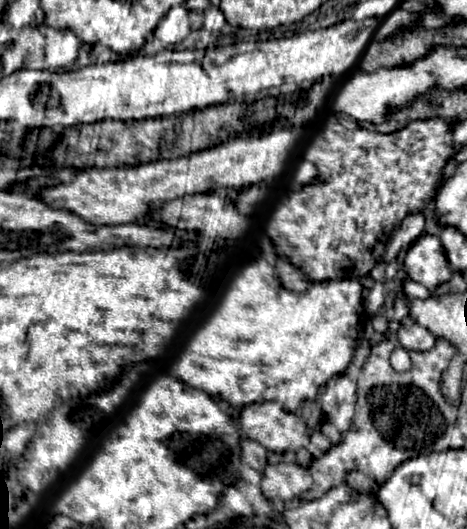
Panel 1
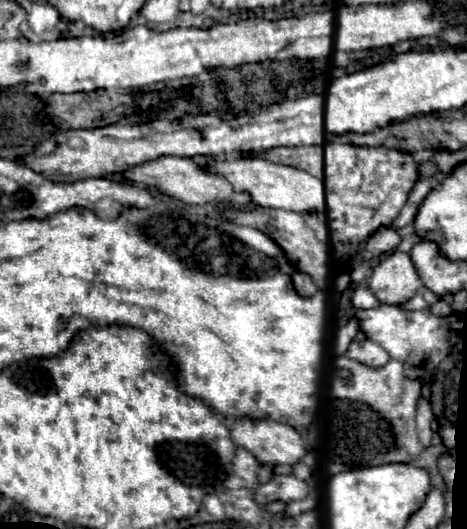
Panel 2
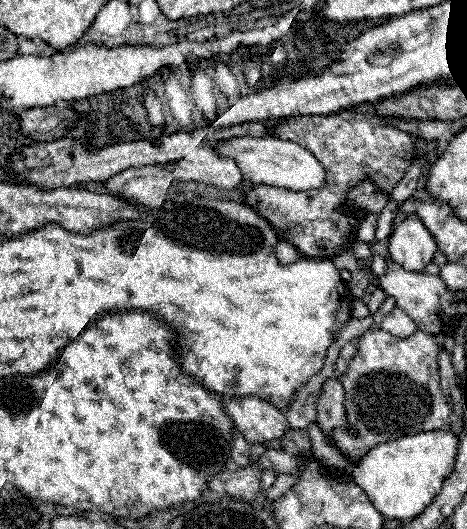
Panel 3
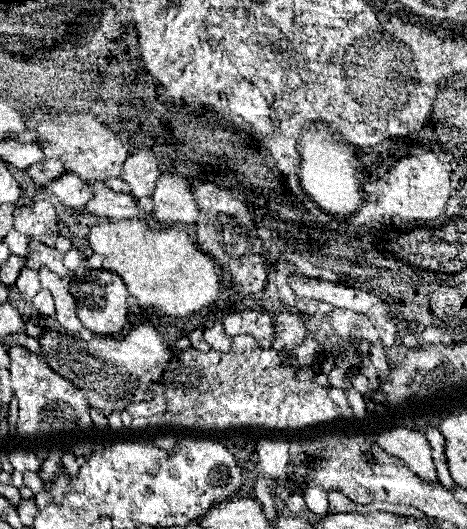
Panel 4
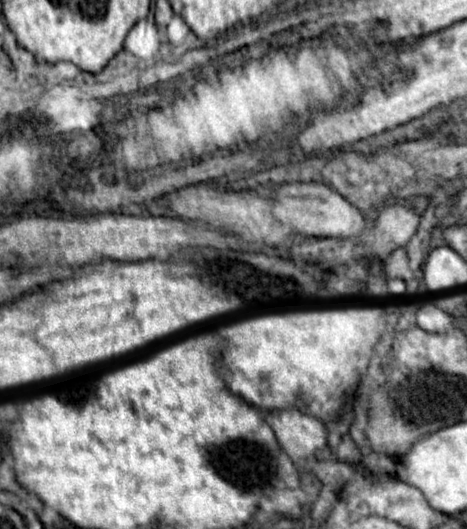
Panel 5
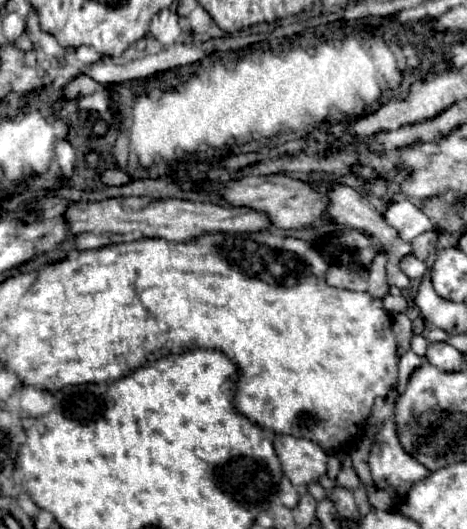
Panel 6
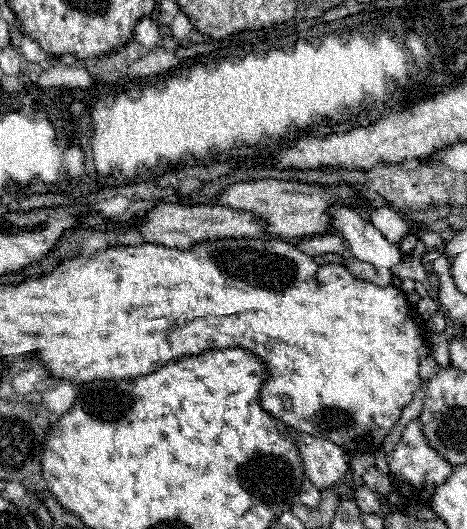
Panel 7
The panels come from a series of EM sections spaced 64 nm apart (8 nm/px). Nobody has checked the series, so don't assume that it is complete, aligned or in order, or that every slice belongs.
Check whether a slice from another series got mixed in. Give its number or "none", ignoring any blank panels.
4

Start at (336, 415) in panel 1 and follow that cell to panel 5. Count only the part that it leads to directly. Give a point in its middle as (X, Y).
(384, 434)

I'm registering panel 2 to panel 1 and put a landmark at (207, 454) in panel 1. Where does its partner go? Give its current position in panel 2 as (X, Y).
(188, 458)

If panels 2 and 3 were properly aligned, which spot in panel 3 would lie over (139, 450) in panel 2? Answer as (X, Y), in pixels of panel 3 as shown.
(139, 432)

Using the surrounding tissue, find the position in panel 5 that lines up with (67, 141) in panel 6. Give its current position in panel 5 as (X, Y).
(53, 163)

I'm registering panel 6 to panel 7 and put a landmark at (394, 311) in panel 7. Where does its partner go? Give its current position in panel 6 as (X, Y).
(376, 315)

